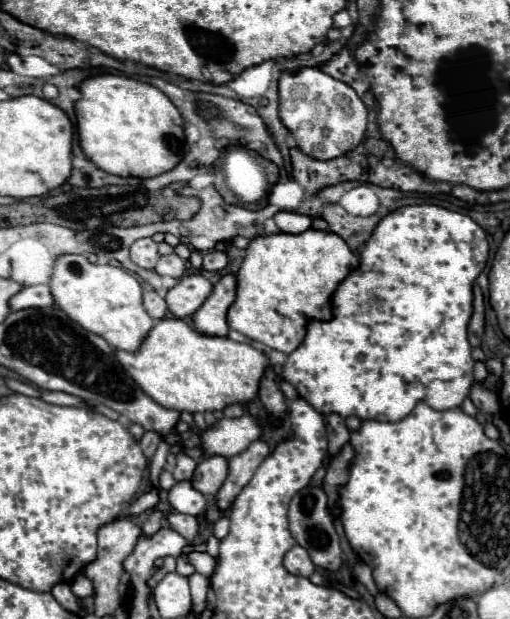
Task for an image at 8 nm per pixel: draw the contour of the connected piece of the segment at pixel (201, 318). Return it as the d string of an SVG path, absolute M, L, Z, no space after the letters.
M227 273L219 279L209 299L193 315L193 327L197 333L207 337L227 337L229 325L225 317L227 317L227 309L235 299L235 287L237 287L235 275Z

